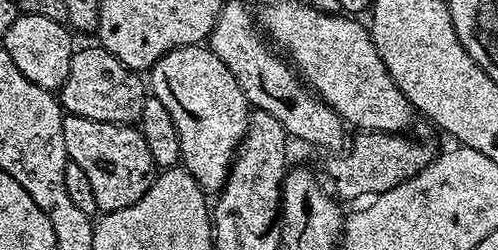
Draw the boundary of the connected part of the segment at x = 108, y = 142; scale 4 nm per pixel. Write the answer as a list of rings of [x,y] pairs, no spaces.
[[[64,114],[63,132],[68,160],[77,164],[85,172],[85,177],[89,177],[100,212],[131,207],[150,189],[157,168],[153,157],[149,157],[145,137],[134,126],[89,121],[85,117]]]

